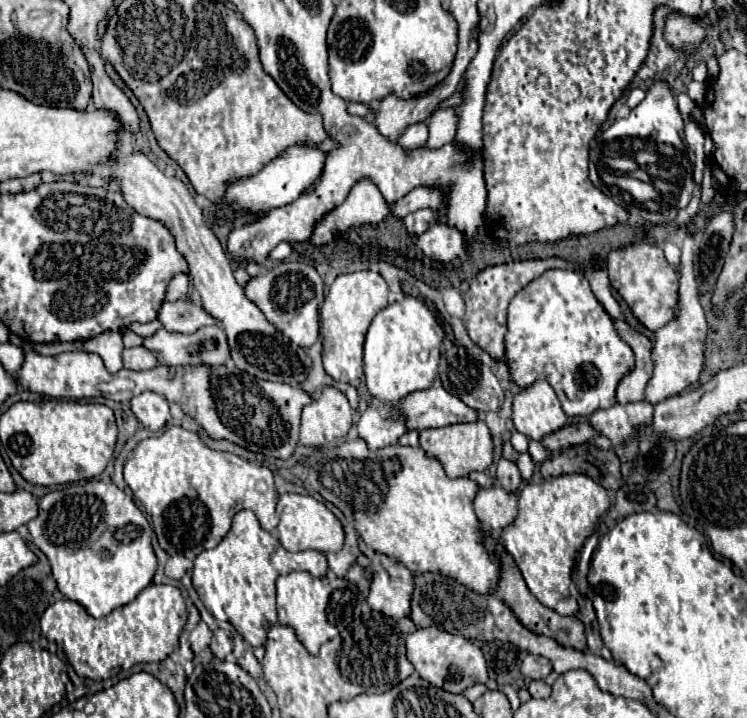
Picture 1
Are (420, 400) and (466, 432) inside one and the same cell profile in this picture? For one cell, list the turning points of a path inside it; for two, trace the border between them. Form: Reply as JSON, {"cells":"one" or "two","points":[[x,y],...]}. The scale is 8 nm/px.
{"cells":"two","points":[[419,432],[422,431],[422,429],[440,428],[445,427],[446,425],[453,425],[458,423],[473,423],[474,421],[481,420]]}

